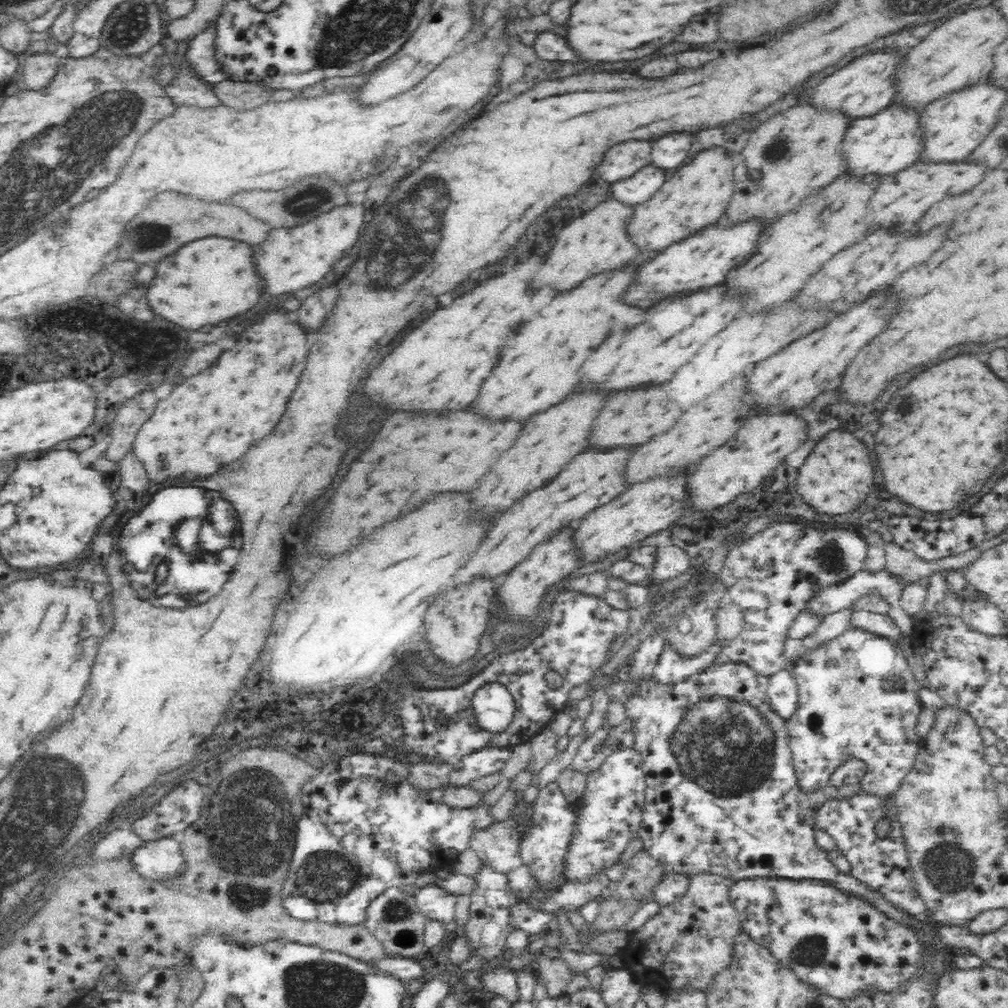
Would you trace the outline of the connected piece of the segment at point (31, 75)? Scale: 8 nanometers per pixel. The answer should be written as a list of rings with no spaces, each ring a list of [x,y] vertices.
[[[52,49],[46,53],[26,54],[21,57],[17,76],[24,79],[29,90],[44,89],[56,75],[59,59]]]

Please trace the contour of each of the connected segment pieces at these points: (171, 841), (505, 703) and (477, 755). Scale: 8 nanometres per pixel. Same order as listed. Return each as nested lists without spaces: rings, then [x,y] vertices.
[[[168,837],[156,842],[145,841],[134,852],[134,864],[140,874],[150,878],[172,876],[184,869],[184,860],[180,856],[178,837]]]
[[[485,684],[475,692],[472,704],[482,728],[498,732],[511,724],[515,704],[504,685]]]
[[[488,747],[464,755],[450,773],[451,784],[456,787],[470,785],[480,777],[498,773],[513,750],[511,747]]]

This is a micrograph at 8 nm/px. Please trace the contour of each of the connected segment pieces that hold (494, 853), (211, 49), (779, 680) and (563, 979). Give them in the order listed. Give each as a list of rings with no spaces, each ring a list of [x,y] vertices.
[[[534,775],[534,779],[532,780],[532,784],[530,784],[530,787],[527,787],[526,790],[523,791],[523,793],[519,796],[517,803],[510,808],[505,820],[502,821],[496,821],[495,823],[490,824],[490,826],[486,827],[485,829],[479,829],[478,831],[475,831],[475,833],[472,835],[472,838],[470,839],[470,847],[477,853],[481,861],[484,865],[487,865],[489,868],[494,869],[496,872],[507,874],[507,872],[510,872],[510,870],[517,868],[518,866],[521,866],[523,864],[522,857],[520,856],[520,839],[521,839],[521,832],[522,832],[522,826],[525,825],[526,822],[529,820],[529,816],[532,812],[532,806],[534,806],[534,802],[536,802],[536,796],[538,796],[538,789],[533,786],[533,782],[535,781],[535,778],[539,775]]]
[[[209,23],[200,34],[183,46],[187,58],[193,62],[201,77],[212,84],[229,80],[232,76],[229,68],[217,59],[216,37],[217,23]]]
[[[784,668],[769,676],[769,685],[767,686],[768,705],[770,709],[784,722],[788,722],[794,712],[798,710],[800,700],[798,689],[794,677],[790,674],[788,668]]]
[[[538,952],[530,962],[540,981],[547,986],[549,996],[561,996],[565,993],[571,978],[568,967],[561,958],[553,959]]]

